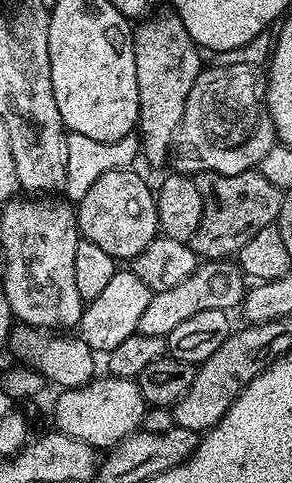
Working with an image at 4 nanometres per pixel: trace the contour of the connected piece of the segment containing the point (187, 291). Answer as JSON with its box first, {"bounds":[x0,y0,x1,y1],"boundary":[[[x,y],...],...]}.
{"bounds":[138,260,247,337],"boundary":[[[203,260],[192,271],[192,275],[184,279],[184,283],[176,283],[176,287],[168,287],[168,291],[160,291],[151,296],[148,307],[144,307],[144,315],[140,315],[138,332],[167,337],[176,331],[176,327],[180,327],[180,323],[184,323],[184,319],[192,319],[192,315],[200,315],[200,311],[237,310],[245,298],[247,288],[244,274],[233,260]]]}

